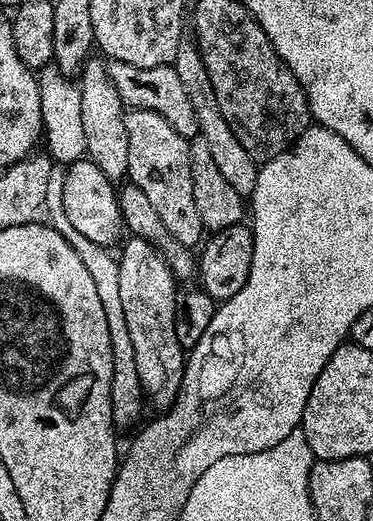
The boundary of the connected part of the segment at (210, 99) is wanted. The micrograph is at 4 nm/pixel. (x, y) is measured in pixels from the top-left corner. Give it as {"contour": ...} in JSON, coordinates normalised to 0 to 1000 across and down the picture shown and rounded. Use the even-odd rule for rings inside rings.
{"contour":[[[515,79],[483,81],[477,102],[456,127],[472,134],[488,165],[507,180],[509,198],[520,202],[520,217],[531,217],[534,257],[563,278],[563,294],[584,317],[595,340],[606,340],[606,347],[617,347],[617,355],[627,355],[638,372],[657,378],[673,376],[686,353],[689,307],[676,305],[670,294],[660,294],[660,286],[649,286],[649,271],[638,271],[638,263],[627,263],[627,248],[617,248],[609,225],[595,221],[595,209],[584,209],[584,179],[574,179],[574,163],[563,163],[563,140],[552,140],[552,117],[542,117],[536,92]]]}

